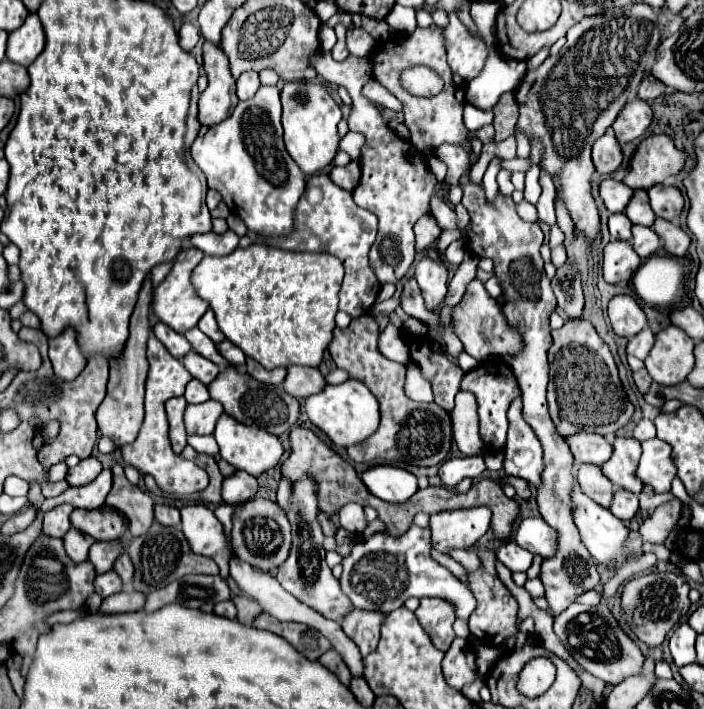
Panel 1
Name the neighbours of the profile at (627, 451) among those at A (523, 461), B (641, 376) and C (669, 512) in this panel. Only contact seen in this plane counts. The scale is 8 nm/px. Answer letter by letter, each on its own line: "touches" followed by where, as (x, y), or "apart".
A: apart
B: apart
C: apart

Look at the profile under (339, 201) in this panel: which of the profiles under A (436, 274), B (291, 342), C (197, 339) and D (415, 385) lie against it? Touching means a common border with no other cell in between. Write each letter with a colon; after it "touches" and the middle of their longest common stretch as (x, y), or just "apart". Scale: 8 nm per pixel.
A: apart
B: touches (313, 251)
C: apart
D: apart

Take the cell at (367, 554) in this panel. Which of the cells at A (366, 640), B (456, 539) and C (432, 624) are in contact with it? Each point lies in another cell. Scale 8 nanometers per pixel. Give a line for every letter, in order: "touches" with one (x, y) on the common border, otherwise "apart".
A: touches (369, 610)
B: touches (430, 538)
C: touches (442, 599)

